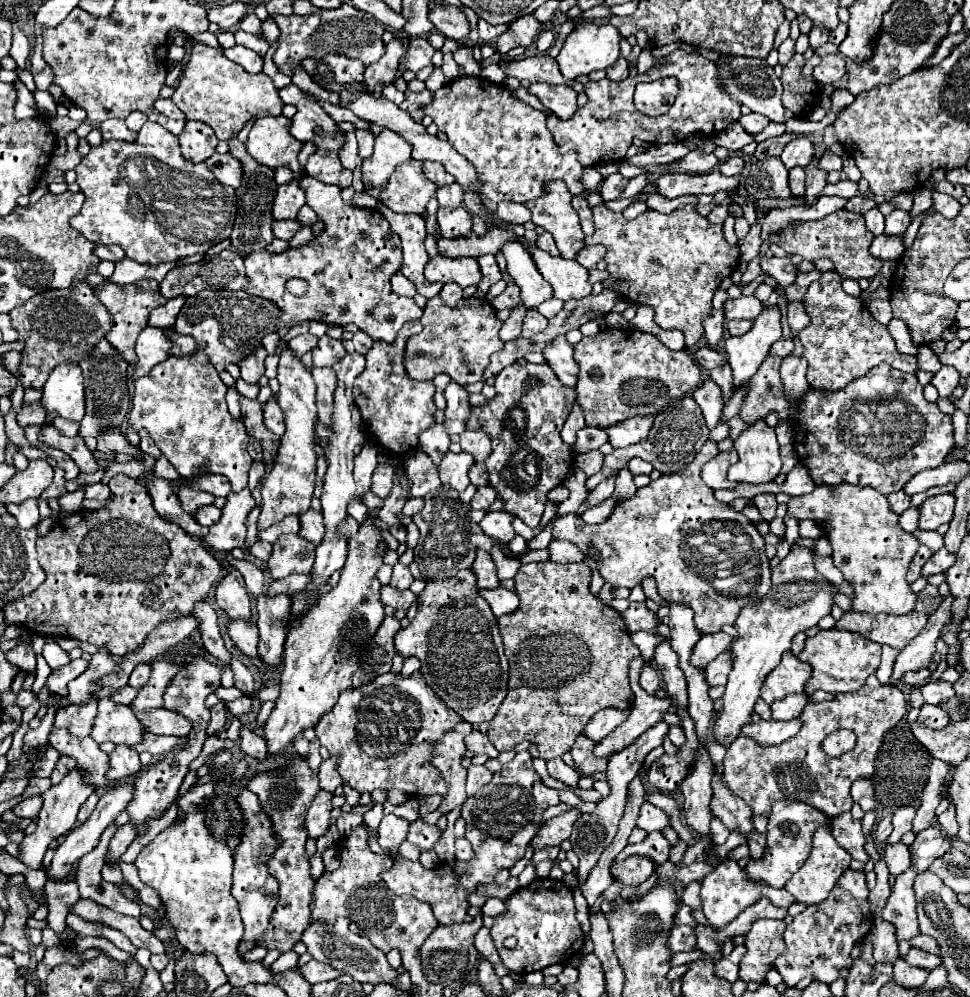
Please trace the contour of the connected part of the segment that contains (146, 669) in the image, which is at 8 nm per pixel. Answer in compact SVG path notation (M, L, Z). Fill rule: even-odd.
M140 664L140 666L136 666L134 672L130 674L130 682L128 682L128 684L140 690L140 688L148 682L148 676L150 676L150 666L148 666L148 664Z

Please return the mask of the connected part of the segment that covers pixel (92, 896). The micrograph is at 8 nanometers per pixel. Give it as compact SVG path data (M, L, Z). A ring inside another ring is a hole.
M110 824L110 828L106 828L106 832L102 834L102 840L98 842L98 848L94 848L92 854L88 854L80 860L80 866L76 870L76 884L80 888L81 898L108 906L114 912L122 912L126 916L140 918L140 914L142 914L140 906L136 902L124 898L124 894L118 890L118 886L104 882L102 874L100 874L100 868L104 866L104 856L108 852L108 842L112 840L114 832L116 832L116 826Z

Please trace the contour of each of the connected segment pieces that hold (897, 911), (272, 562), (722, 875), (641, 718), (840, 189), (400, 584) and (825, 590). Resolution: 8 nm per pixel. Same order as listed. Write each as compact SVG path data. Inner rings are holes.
M908 868L904 874L900 874L900 878L896 878L892 896L882 910L882 920L890 922L894 926L896 938L904 938L904 940L910 940L920 932L916 920L914 888L912 888L916 874L918 874L916 868Z
M284 534L272 544L272 554L266 562L272 578L290 574L308 574L314 564L314 544L298 534Z
M722 860L720 866L702 880L700 896L702 896L702 912L706 914L708 922L714 928L726 928L744 908L752 906L760 898L768 898L774 906L780 906L780 908L790 908L790 904L794 904L792 894L788 894L784 888L776 890L776 888L766 886L764 882L750 880L746 876L744 868L740 868L738 862L734 862L734 860Z
M638 656L630 664L630 688L634 692L632 712L630 712L628 720L624 724L620 724L620 728L612 730L602 742L596 744L594 752L598 756L612 756L612 754L628 748L642 732L646 732L648 728L658 724L662 720L662 716L668 712L668 708L672 706L670 698L656 698L640 688L638 676L640 676L644 662L646 660L642 656Z
M840 180L838 184L828 184L820 194L816 196L816 199L812 202L812 206L816 204L820 196L826 196L826 194L834 194L834 196L840 196L840 198L854 198L854 196L860 196L860 190L858 190L858 184L856 182L850 182L850 180Z
M398 562L398 564L394 566L394 572L392 572L392 582L390 582L390 586L398 588L398 590L406 590L406 588L408 588L412 582L414 582L414 576L410 574L408 566Z
M794 544L790 554L780 560L780 564L776 568L772 568L772 586L770 590L762 596L760 602L752 602L750 606L744 606L734 622L734 628L738 630L738 638L732 644L732 652L736 654L734 658L734 668L728 676L728 684L726 684L726 692L722 696L722 708L720 712L716 712L716 722L712 726L712 734L716 738L718 744L722 744L724 748L728 748L738 736L740 736L740 728L744 724L750 724L750 716L752 716L752 708L756 704L756 700L760 698L760 686L764 682L764 678L768 676L768 672L772 672L772 668L776 668L782 660L782 654L790 650L790 640L798 634L804 632L812 626L818 624L820 618L828 616L834 602L834 590L838 590L832 582L828 582L820 572L816 572L814 568L814 550L804 548Z

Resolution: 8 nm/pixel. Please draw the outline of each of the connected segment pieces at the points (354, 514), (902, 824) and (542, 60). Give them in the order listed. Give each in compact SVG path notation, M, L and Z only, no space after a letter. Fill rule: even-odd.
M353 500L349 503L347 507L347 512L359 524L362 524L362 522L364 522L365 520L368 508L364 504L358 502L357 500Z
M900 806L900 808L896 808L894 820L892 820L894 832L892 832L890 838L888 838L890 844L892 844L892 842L898 842L906 832L910 832L912 820L914 820L914 816L916 816L916 810L918 810L916 806Z
M534 56L526 60L514 60L502 66L504 74L508 78L518 78L518 80L528 80L528 82L546 82L546 84L566 84L562 78L558 64L550 56Z

